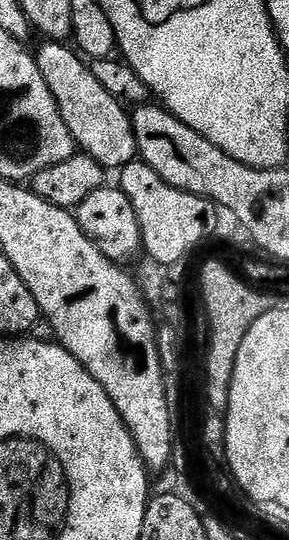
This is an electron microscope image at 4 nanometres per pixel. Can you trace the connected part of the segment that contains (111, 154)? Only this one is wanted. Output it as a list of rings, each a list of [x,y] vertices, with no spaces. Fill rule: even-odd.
[[[49,39],[43,43],[45,45],[35,50],[34,56],[42,71],[42,79],[46,79],[46,87],[50,87],[77,146],[108,171],[119,171],[137,160],[132,119],[129,110],[123,109],[125,106],[119,97],[102,87],[102,83],[95,78],[91,64],[71,44]]]

